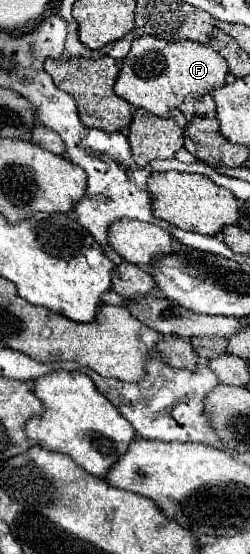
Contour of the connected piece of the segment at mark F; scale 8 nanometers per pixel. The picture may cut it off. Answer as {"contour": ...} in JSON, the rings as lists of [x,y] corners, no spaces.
{"contour":[[[141,36],[133,42],[129,54],[119,64],[119,76],[115,80],[115,94],[125,98],[137,108],[145,108],[155,116],[167,116],[169,110],[177,108],[187,118],[191,116],[215,116],[215,102],[211,90],[223,86],[227,78],[225,60],[209,46],[199,42],[181,40],[165,42],[153,36]]]}

